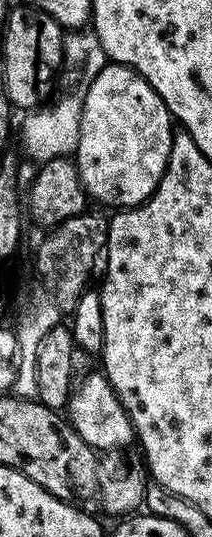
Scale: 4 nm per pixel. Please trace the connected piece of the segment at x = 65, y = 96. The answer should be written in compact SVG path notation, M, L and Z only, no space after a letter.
M73 28L64 35L61 69L55 79L55 93L51 101L28 111L22 117L25 119L21 122L21 142L37 164L56 158L67 158L76 151L84 100L92 81L106 63L103 44L99 44L99 36L93 33L92 29Z

